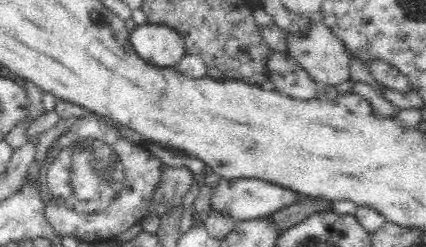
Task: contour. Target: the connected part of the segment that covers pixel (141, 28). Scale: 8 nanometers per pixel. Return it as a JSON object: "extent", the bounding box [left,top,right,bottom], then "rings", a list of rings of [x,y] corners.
{"extent":[130,25,187,69],"rings":[[[137,25],[130,33],[130,41],[142,59],[165,69],[174,67],[187,55],[182,36],[167,25]]]}

